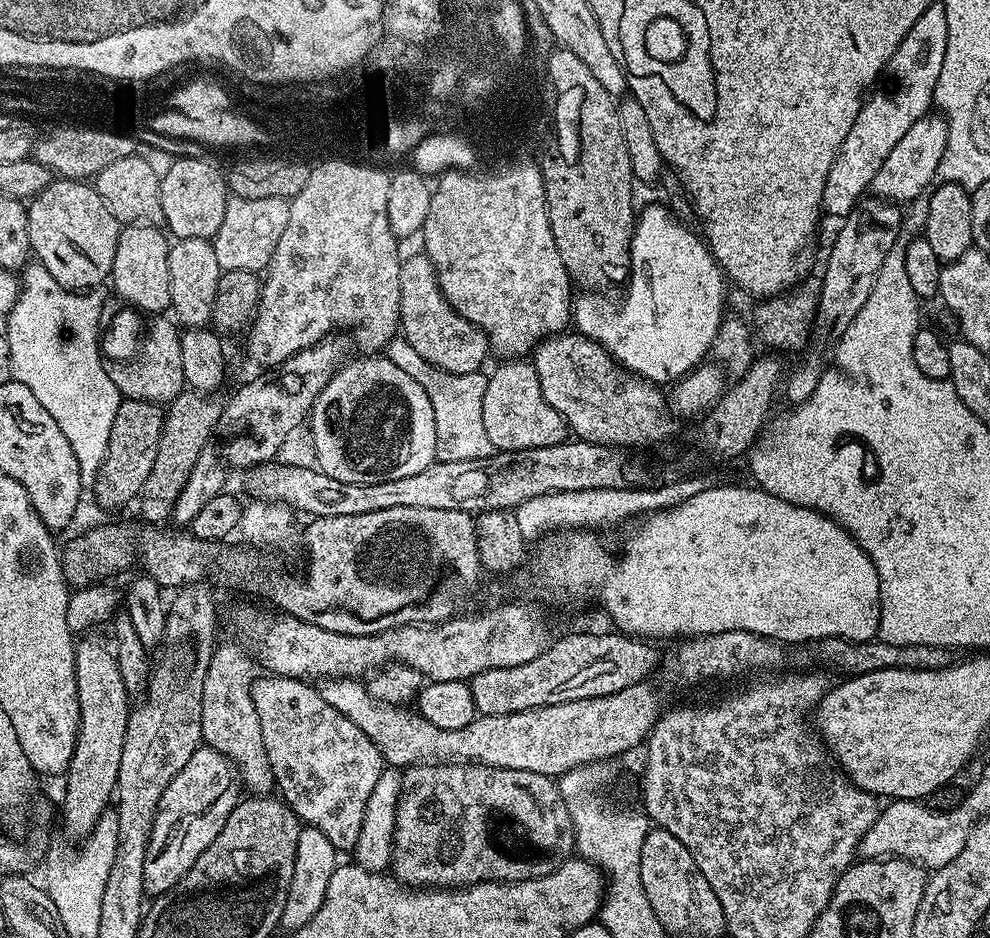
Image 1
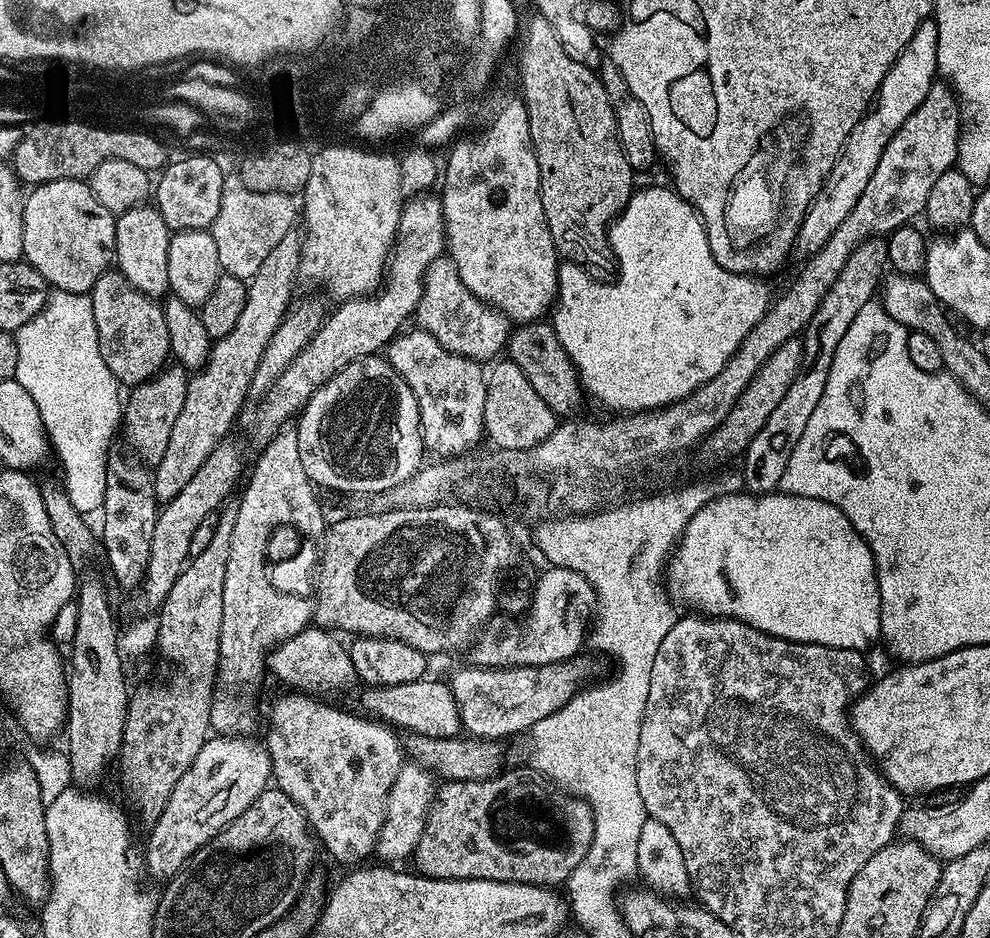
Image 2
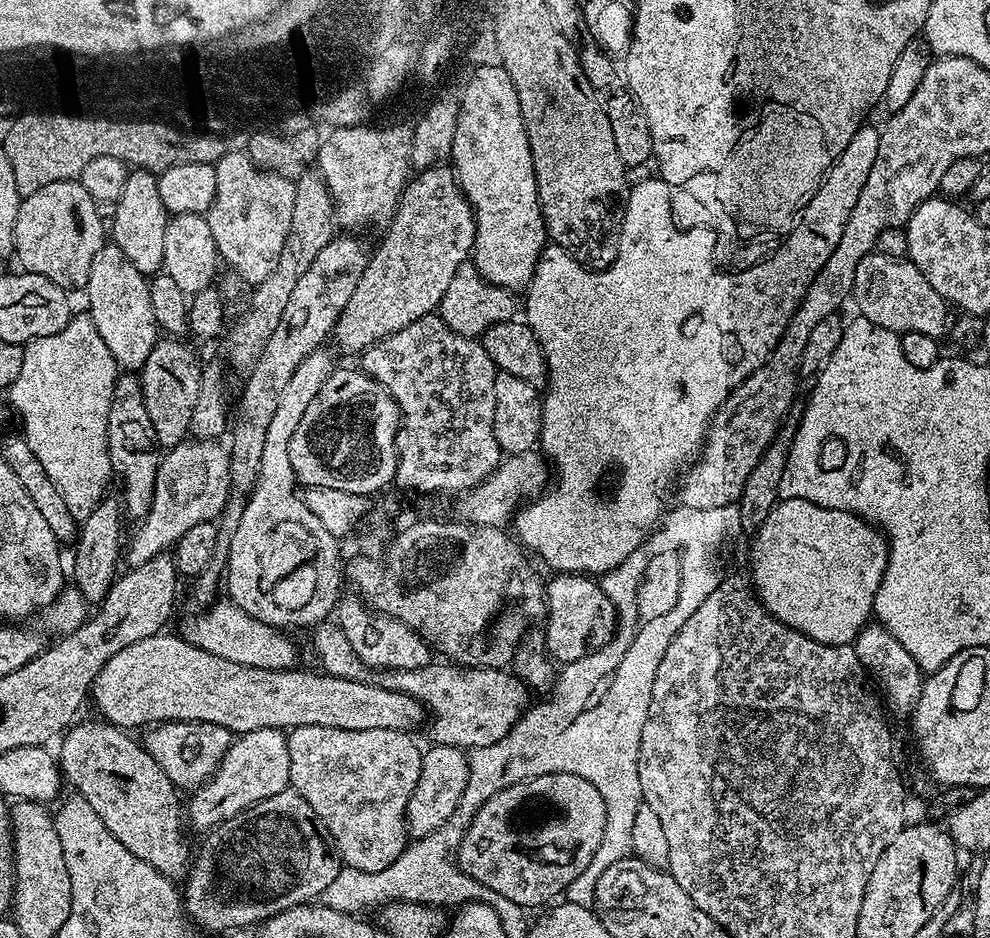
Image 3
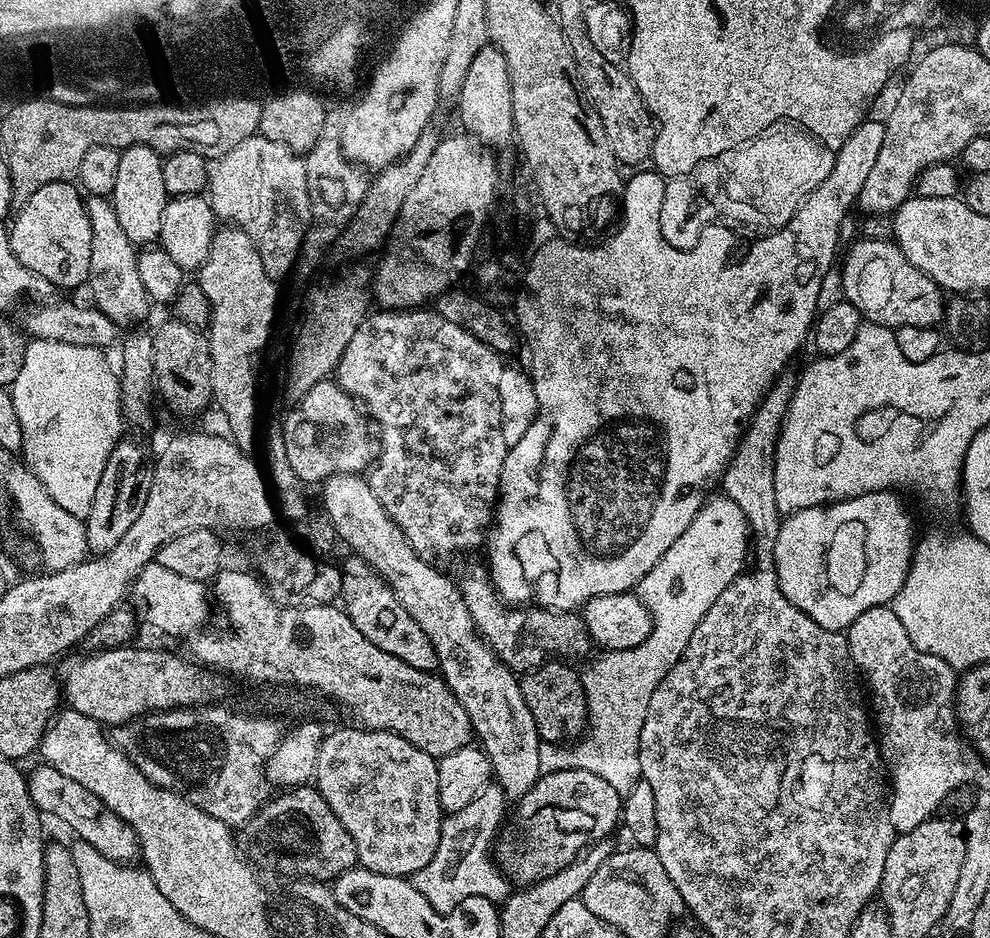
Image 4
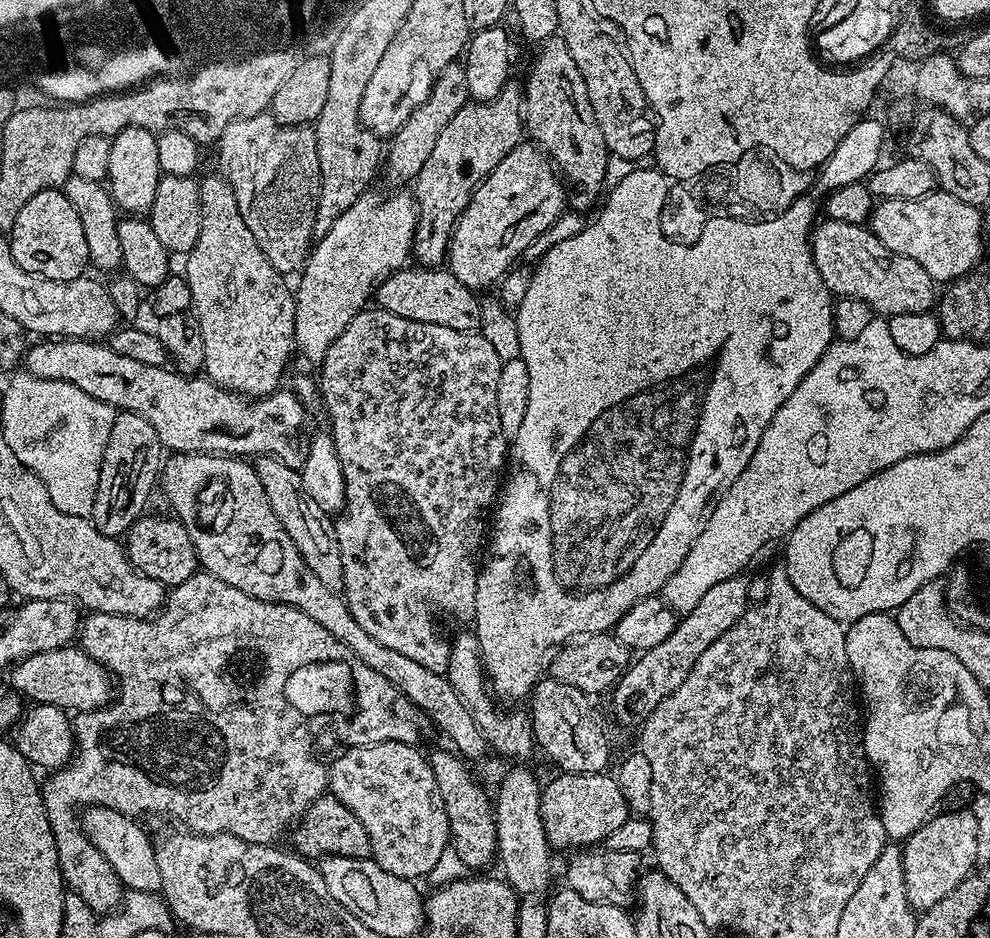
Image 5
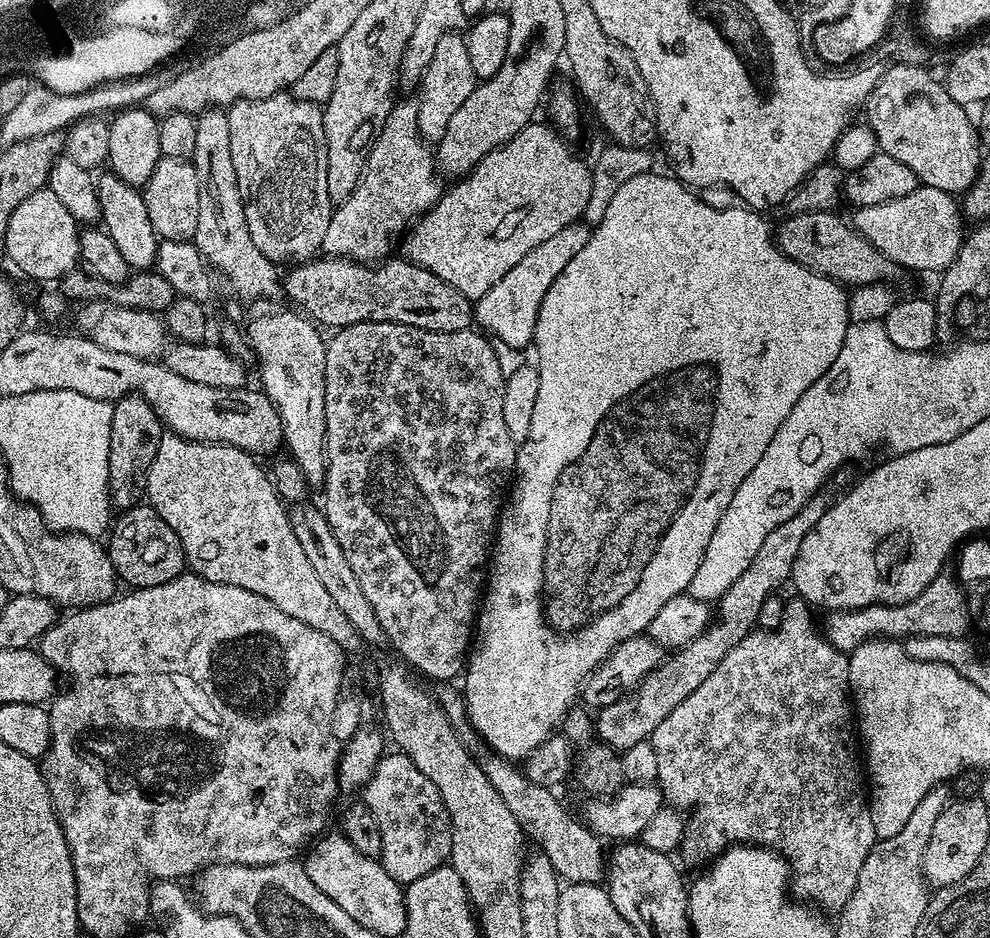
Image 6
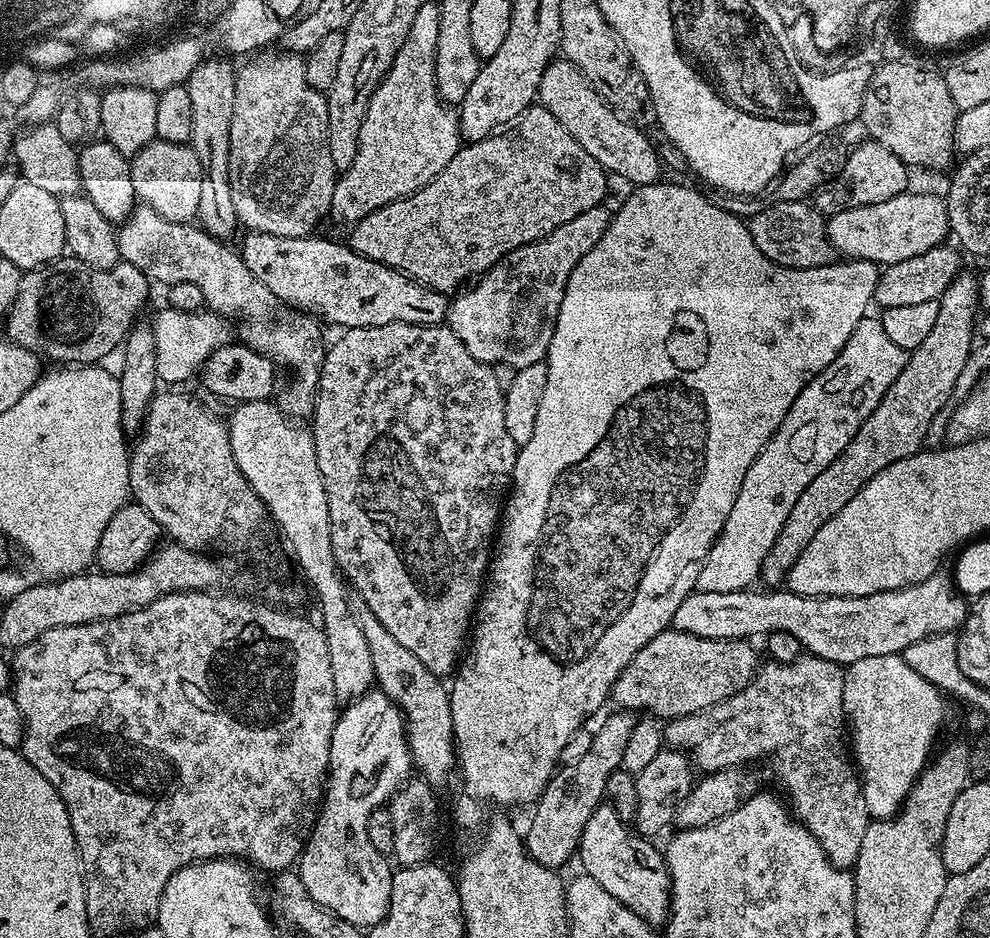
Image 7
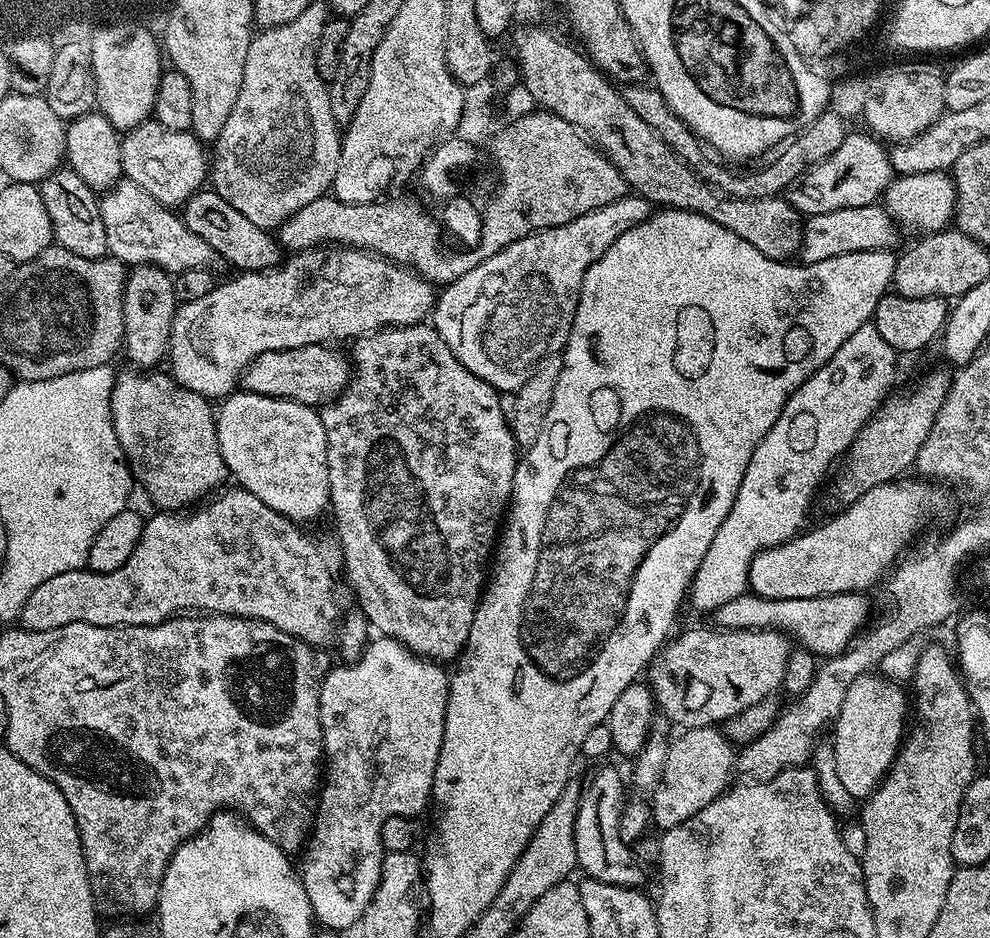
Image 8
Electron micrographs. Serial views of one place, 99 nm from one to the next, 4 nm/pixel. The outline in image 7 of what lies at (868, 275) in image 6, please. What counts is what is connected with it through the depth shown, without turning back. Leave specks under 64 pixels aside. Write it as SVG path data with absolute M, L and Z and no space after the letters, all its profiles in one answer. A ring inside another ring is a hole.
M808 200L769 203L764 211L753 214L747 225L758 250L776 264L787 268L817 268L833 263L834 249L828 240L826 217Z

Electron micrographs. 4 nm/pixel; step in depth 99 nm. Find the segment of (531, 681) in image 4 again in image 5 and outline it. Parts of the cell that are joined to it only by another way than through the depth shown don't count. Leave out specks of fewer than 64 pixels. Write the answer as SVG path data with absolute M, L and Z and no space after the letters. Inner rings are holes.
M551 678L537 681L529 699L529 717L535 745L559 767L561 773L603 773L610 760L610 740L603 714L594 706L595 701L584 691Z

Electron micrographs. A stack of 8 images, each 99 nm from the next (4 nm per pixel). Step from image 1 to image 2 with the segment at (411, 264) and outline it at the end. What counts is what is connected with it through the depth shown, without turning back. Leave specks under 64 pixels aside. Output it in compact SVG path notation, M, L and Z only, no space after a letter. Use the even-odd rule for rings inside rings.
M447 255L438 257L426 270L422 298L416 308L415 319L419 327L429 332L446 350L471 360L495 361L508 347L508 317L491 308L489 304L483 304L478 297L470 294L470 290L466 290L462 278L458 278L454 262Z

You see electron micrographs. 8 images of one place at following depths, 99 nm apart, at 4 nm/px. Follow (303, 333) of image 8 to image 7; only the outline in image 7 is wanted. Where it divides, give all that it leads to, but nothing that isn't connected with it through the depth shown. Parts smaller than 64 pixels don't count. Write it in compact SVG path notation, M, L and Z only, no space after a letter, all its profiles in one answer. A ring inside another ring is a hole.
M161 307L162 310L153 320L150 327L154 334L154 350L156 351L156 375L168 386L184 386L192 375L199 373L204 364L214 354L214 350L229 343L229 321L217 316L211 310L183 312L177 308Z

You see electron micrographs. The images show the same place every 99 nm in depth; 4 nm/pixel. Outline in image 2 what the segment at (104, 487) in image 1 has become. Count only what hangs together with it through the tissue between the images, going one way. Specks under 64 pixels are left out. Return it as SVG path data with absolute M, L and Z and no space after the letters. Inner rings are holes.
M168 366L146 382L135 385L129 391L132 392L129 396L127 393L122 404L122 436L124 432L125 442L145 465L154 466L162 462L162 454L166 454L166 446L170 442L170 433L174 431L174 422L186 402L189 379L189 369Z

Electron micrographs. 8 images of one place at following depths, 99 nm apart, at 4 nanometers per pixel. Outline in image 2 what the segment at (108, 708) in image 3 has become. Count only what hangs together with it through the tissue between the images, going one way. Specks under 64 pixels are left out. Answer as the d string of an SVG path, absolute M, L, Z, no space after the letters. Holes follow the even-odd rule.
M425 678L423 680L415 680L414 682L402 682L402 686L386 686L385 688L365 687L364 693L360 696L359 711L365 717L375 718L377 721L383 722L393 729L408 728L409 733L417 736L425 736L426 738L456 738L461 735L462 725L460 723L460 715L458 714L458 702L454 702L454 694L451 687L447 683L444 684L440 680L432 680L433 678Z

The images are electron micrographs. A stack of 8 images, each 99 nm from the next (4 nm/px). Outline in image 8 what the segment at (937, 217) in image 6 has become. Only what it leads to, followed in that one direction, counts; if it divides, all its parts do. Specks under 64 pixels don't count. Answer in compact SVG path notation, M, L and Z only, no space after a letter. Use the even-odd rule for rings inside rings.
M879 203L870 206L854 206L854 210L830 210L830 214L818 214L803 221L804 233L800 239L799 259L806 264L822 262L826 258L838 258L838 254L851 252L879 252L893 247L897 225L887 208Z

